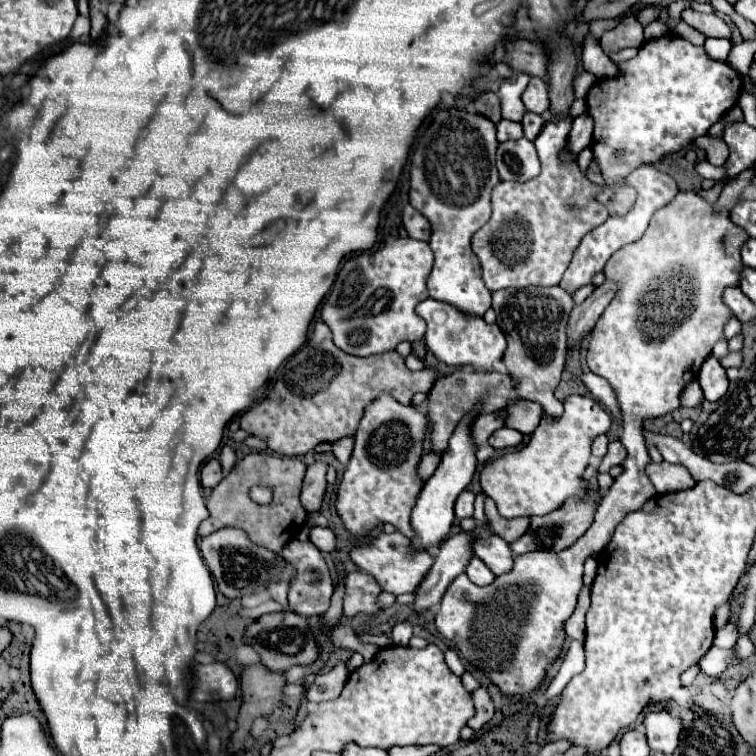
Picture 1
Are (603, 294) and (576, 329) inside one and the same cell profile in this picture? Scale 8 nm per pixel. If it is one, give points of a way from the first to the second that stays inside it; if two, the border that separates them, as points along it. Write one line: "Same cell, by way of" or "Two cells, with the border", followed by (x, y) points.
Same cell, by way of (589, 312)

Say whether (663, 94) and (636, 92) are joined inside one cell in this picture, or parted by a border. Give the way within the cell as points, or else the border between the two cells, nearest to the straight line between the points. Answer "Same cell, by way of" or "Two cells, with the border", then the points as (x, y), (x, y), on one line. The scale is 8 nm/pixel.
Same cell, by way of (645, 91)

